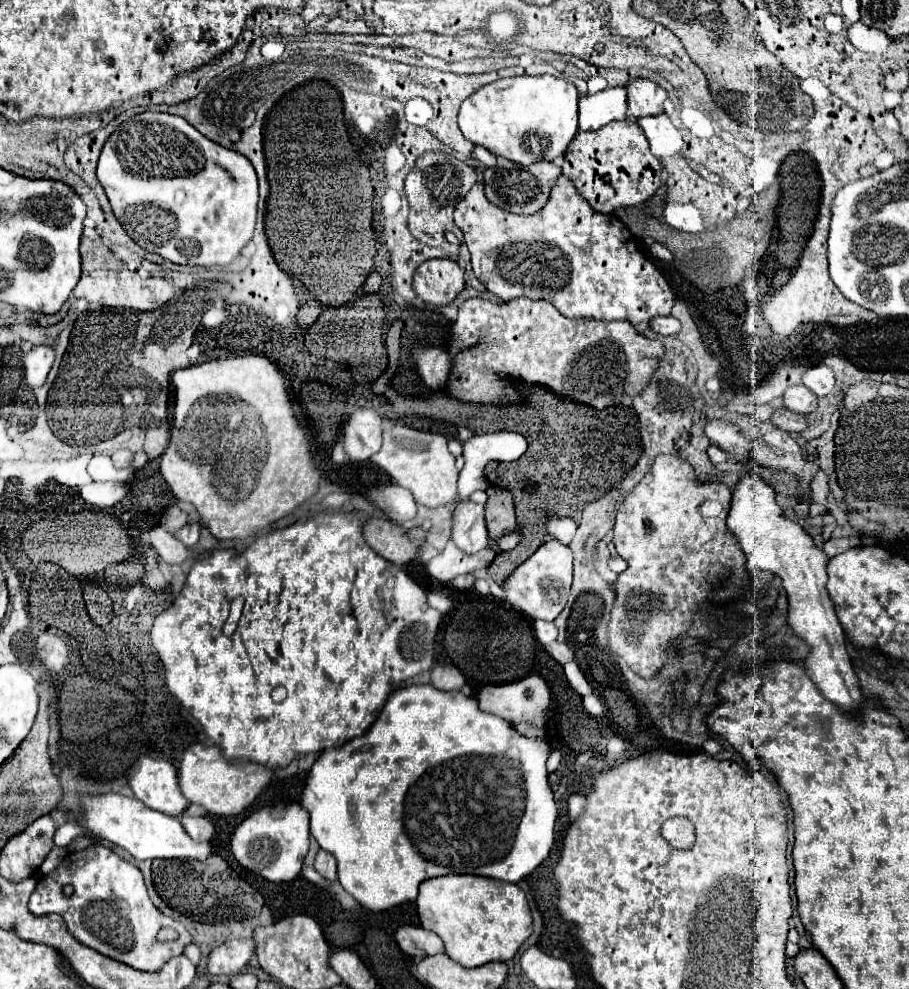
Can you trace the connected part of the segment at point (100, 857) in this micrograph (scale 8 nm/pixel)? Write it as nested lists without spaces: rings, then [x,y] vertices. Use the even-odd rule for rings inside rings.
[[[91,844],[85,850],[71,852],[55,872],[41,878],[29,900],[29,910],[37,916],[57,912],[63,916],[69,932],[85,946],[117,958],[137,970],[155,972],[169,958],[179,956],[185,944],[191,942],[191,934],[185,926],[169,916],[165,916],[149,898],[141,870],[119,858],[113,850],[103,844]],[[73,884],[75,892],[71,896],[63,894],[63,886]],[[161,928],[179,928],[177,940],[157,942],[155,936]]]

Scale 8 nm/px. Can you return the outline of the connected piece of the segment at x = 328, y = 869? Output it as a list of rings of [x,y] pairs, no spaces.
[[[319,850],[317,858],[315,858],[315,870],[327,880],[335,880],[337,878],[337,864],[333,860],[333,854]]]

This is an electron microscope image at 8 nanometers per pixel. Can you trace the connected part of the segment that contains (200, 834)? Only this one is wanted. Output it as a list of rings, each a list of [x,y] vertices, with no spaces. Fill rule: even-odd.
[[[181,816],[179,818],[185,832],[195,840],[195,842],[205,842],[211,840],[211,836],[215,834],[215,828],[211,824],[209,818],[191,818],[191,816]]]

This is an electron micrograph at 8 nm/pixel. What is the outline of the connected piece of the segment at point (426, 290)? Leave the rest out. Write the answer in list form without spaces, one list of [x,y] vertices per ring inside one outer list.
[[[449,258],[427,260],[421,268],[417,268],[413,288],[415,294],[427,304],[447,306],[465,288],[465,272],[455,260]]]

